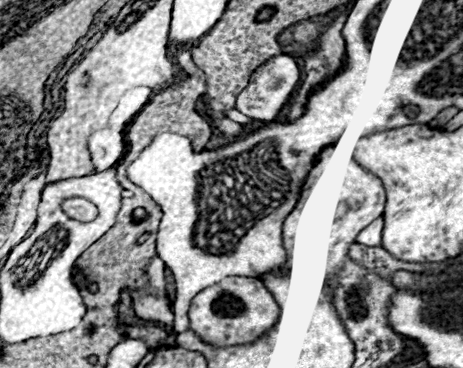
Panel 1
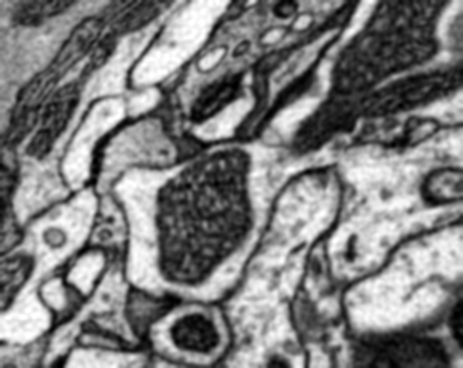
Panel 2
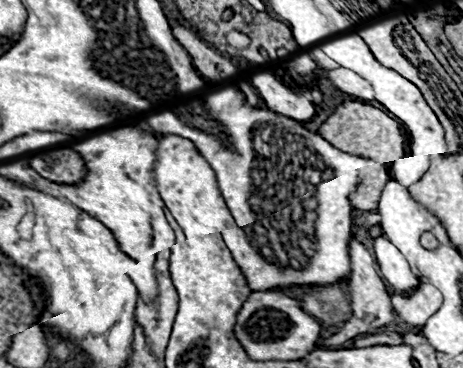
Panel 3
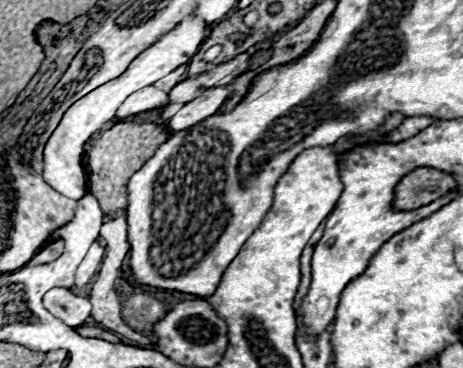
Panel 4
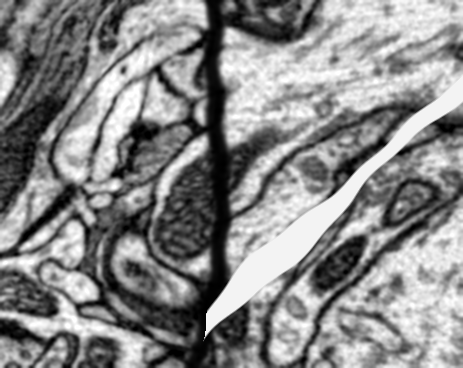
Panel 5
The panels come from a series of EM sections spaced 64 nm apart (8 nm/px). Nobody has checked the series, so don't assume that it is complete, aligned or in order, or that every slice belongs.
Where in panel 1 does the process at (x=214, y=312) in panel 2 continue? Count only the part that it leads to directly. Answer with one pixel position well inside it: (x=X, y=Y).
(x=238, y=311)

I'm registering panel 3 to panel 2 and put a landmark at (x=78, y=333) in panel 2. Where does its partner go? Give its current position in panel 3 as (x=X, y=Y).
(x=400, y=339)

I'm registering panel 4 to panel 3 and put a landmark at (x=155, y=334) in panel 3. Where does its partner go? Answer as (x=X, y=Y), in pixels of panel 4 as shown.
(x=316, y=345)

